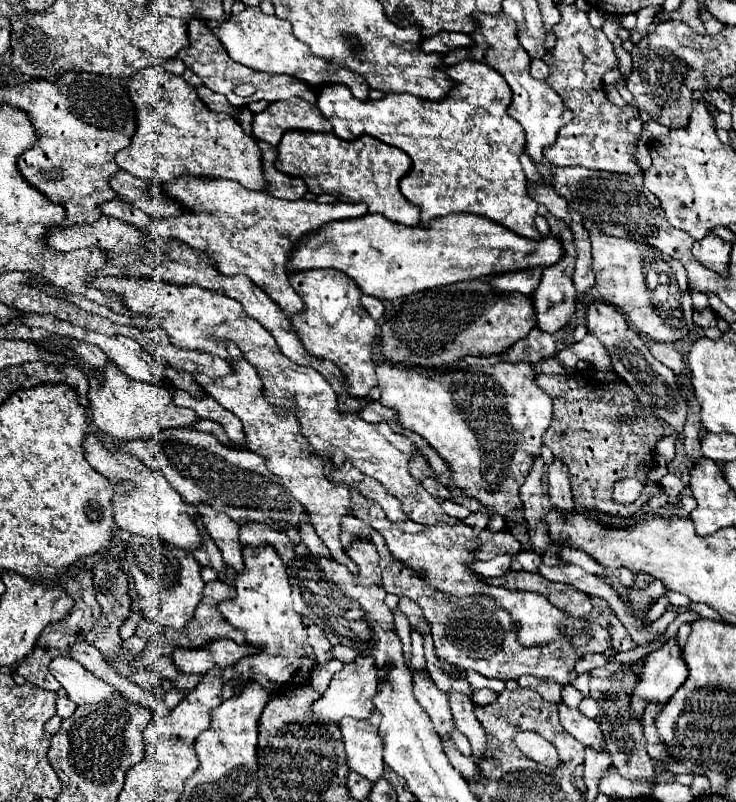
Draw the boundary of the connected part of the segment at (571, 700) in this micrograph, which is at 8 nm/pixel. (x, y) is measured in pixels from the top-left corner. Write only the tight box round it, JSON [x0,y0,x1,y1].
[561,684,584,707]

